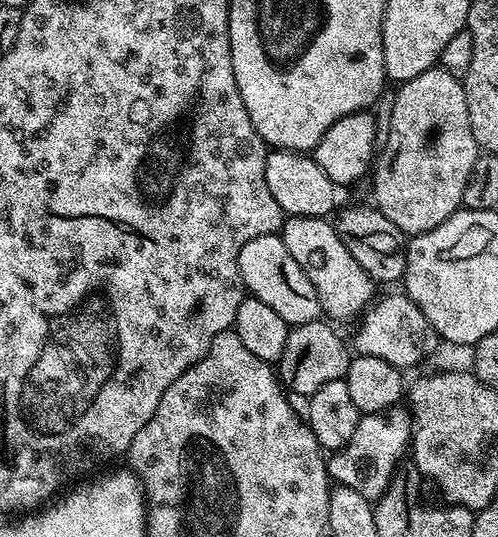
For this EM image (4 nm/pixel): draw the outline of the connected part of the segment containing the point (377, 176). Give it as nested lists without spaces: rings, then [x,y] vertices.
[[[435,68],[420,72],[420,76],[416,76],[412,80],[401,83],[397,87],[394,95],[395,103],[392,107],[392,122],[389,129],[388,140],[384,144],[384,150],[377,155],[376,161],[372,167],[372,179],[374,178],[374,198],[377,210],[384,216],[388,216],[388,220],[392,220],[392,224],[396,224],[396,228],[400,228],[402,233],[407,236],[415,234],[423,234],[432,228],[439,226],[444,220],[448,220],[462,206],[462,197],[464,196],[464,184],[468,180],[468,176],[472,172],[472,168],[476,164],[476,160],[480,156],[480,147],[476,139],[472,136],[472,124],[468,120],[468,104],[466,103],[466,87],[456,76],[452,76],[447,70]]]

